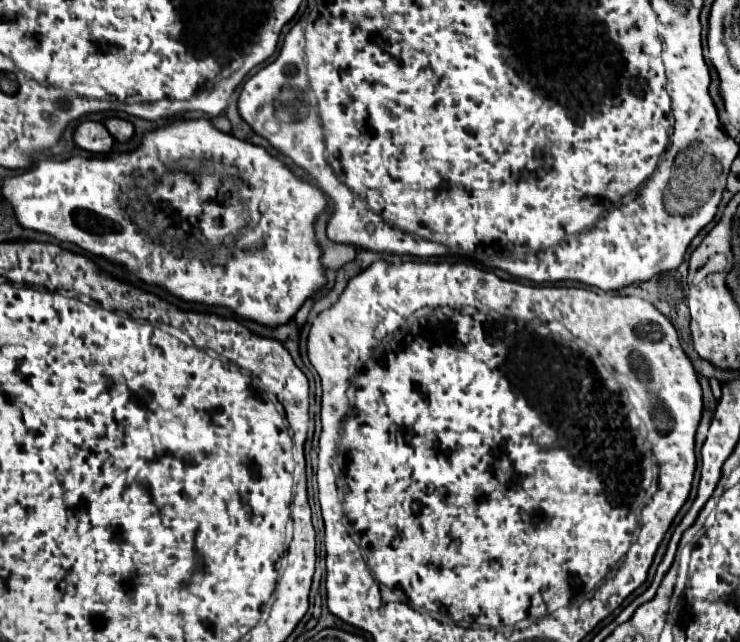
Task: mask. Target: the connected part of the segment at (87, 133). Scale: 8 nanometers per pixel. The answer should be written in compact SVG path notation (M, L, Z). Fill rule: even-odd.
M82 122L74 132L74 142L92 154L108 154L114 148L114 138L102 122Z

